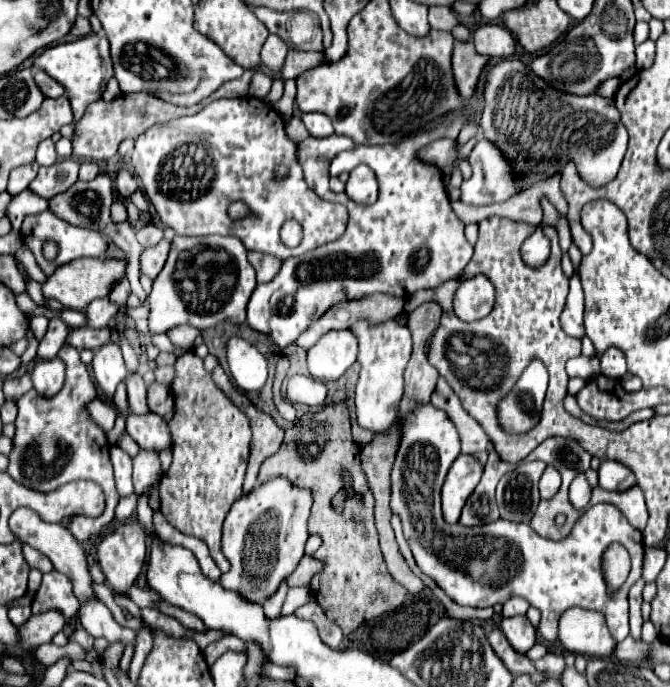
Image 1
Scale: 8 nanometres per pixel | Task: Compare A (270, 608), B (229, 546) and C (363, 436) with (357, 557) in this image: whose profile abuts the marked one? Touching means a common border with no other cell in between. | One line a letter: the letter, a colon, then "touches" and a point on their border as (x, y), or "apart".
A: apart
B: touches (296, 486)
C: touches (356, 442)

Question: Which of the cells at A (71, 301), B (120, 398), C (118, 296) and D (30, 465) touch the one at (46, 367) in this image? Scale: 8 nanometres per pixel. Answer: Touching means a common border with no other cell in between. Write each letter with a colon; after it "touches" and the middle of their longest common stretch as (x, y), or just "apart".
A: apart
B: apart
C: apart
D: touches (62, 383)

